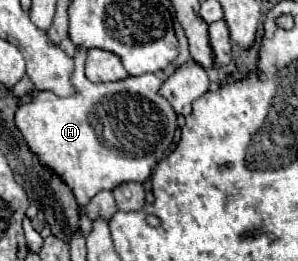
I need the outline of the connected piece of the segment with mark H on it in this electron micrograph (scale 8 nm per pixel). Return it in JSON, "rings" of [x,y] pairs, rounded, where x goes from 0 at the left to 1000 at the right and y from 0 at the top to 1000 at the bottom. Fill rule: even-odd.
{"rings":[[[268,184],[268,230],[255,230],[248,368],[201,375],[174,352],[128,352],[107,391],[54,421],[54,483],[101,575],[242,720],[268,789],[295,782],[342,728],[383,728],[423,697],[490,697],[570,567],[597,490],[591,429],[530,352],[550,314],[530,284],[490,276],[456,299],[430,291],[396,314],[315,322],[282,291],[289,199],[289,184]],[[329,375],[336,506],[309,475]]]}

